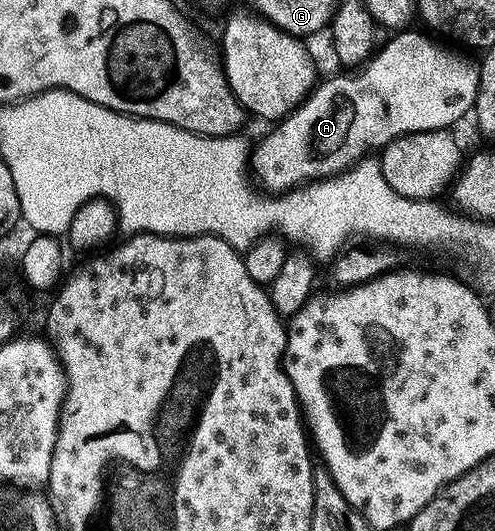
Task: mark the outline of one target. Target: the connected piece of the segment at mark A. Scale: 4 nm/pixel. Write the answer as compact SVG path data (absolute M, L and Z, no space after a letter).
M410 31L387 39L382 50L369 59L351 84L340 84L338 79L325 79L314 90L312 105L301 107L282 121L266 120L266 142L256 154L254 184L260 192L280 192L288 196L300 194L308 188L328 184L330 174L348 162L375 162L378 151L387 138L408 136L418 132L440 132L463 121L472 111L479 90L479 65L473 60L426 36L423 31Z

